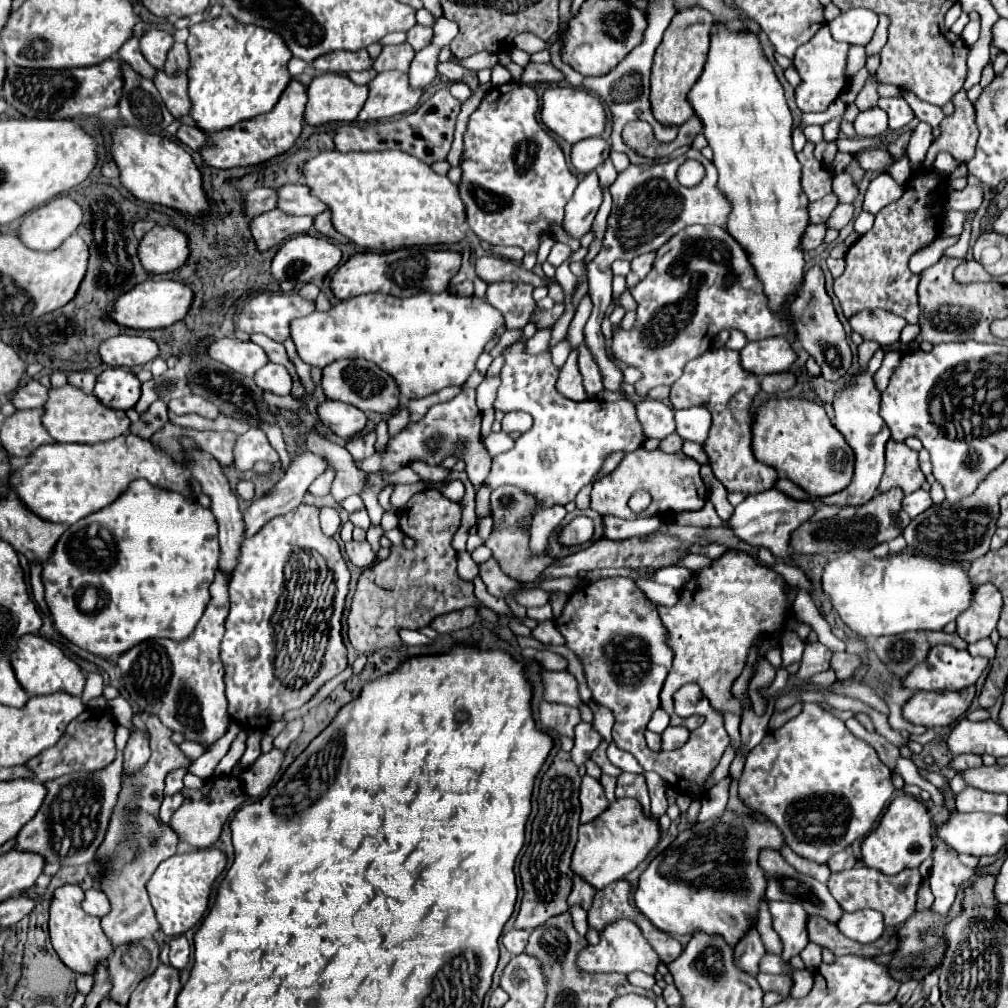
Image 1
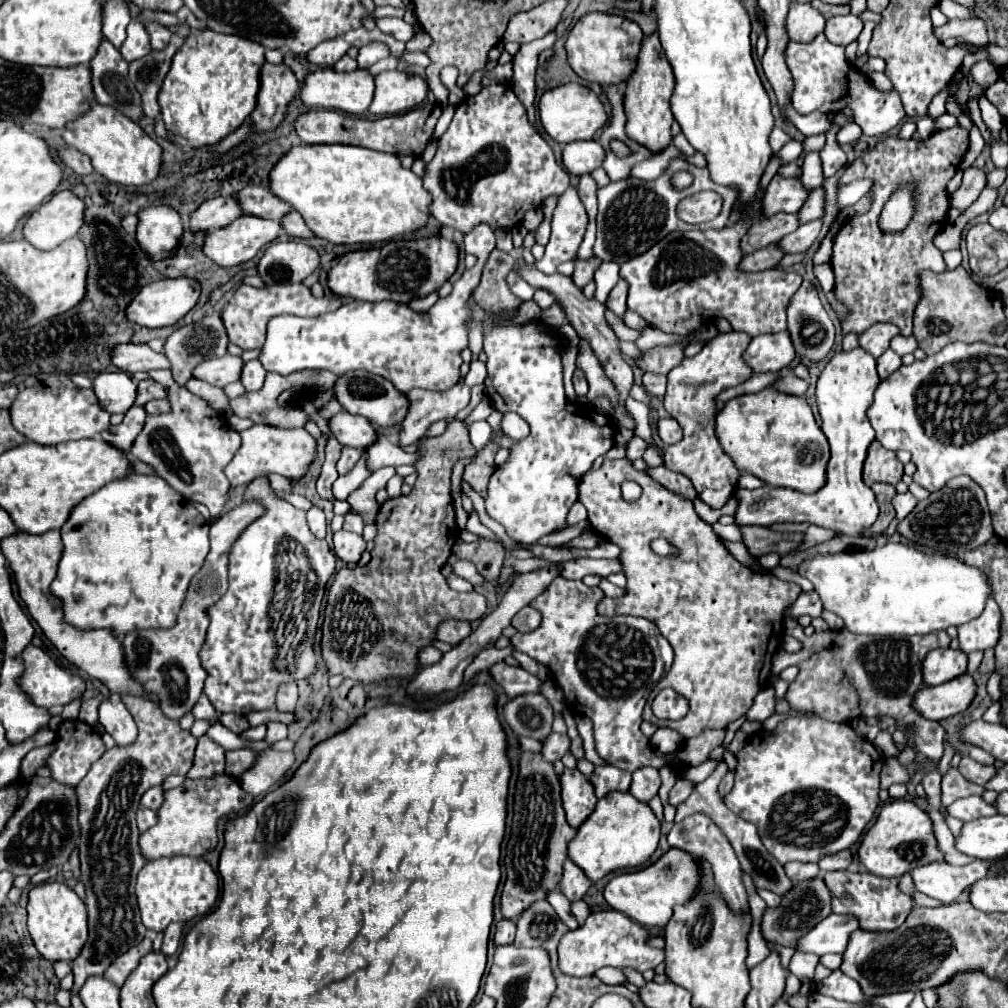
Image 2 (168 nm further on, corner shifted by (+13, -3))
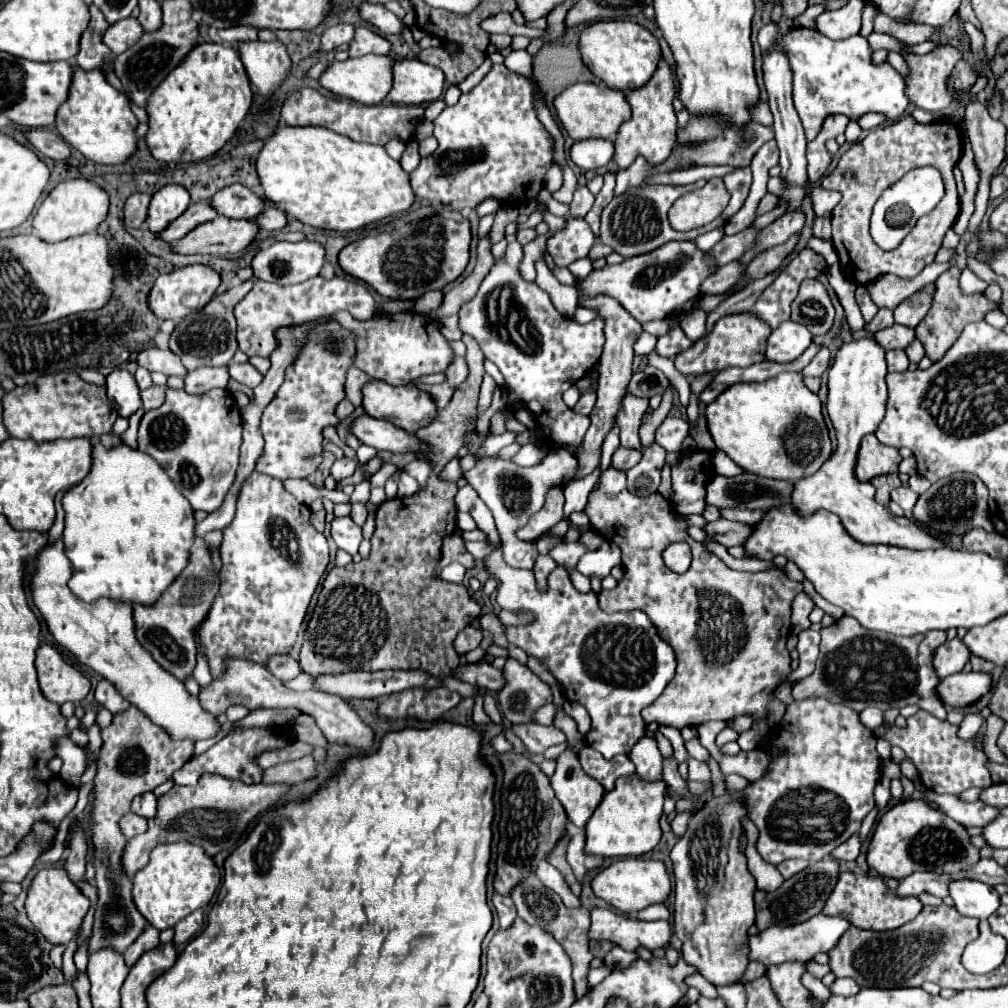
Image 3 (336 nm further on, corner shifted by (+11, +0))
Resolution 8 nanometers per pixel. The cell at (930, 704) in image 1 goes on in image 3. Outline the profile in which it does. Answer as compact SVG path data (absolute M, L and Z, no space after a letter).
M956 673L940 681L940 699L944 699L944 705L952 709L960 709L966 705L976 703L980 697L988 695L992 691L992 677L988 673Z

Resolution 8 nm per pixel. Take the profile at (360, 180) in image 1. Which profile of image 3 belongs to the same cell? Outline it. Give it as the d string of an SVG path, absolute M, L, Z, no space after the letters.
M278 125L276 131L266 139L258 159L256 171L264 197L284 209L284 213L296 217L304 225L332 231L354 231L368 223L374 223L386 215L406 211L414 203L414 193L408 181L408 173L402 171L400 163L388 157L384 147L372 143L352 141L350 137L338 135L320 125L288 127Z

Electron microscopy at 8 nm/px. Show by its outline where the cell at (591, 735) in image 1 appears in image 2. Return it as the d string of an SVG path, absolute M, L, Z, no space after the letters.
M552 732L550 738L544 740L544 750L542 756L546 762L556 762L562 760L562 756L570 750L570 738L566 734L556 734Z

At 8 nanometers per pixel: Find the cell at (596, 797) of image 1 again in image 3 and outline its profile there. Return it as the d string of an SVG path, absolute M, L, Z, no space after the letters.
M566 749L556 759L556 771L550 777L550 785L560 799L568 821L580 829L588 823L604 797L604 787L582 771L580 761L572 749Z

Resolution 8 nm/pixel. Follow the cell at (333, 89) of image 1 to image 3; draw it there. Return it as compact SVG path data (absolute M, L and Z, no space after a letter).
M364 55L360 59L346 59L346 61L334 61L326 73L320 77L320 85L336 95L348 97L352 101L364 103L364 105L376 105L384 99L364 99L364 97L386 97L392 89L392 65L394 59L390 55Z

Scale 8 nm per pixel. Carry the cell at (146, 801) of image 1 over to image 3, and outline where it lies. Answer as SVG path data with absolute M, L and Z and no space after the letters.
M134 705L116 713L112 723L100 729L104 745L98 759L98 773L94 779L92 799L92 833L94 833L94 863L96 863L96 887L98 903L90 939L90 953L100 947L116 947L116 951L128 949L136 937L144 931L146 921L140 917L132 901L132 881L124 877L120 857L124 851L124 837L120 837L118 819L130 811L130 803L136 795L154 791L160 783L168 781L176 769L180 769L194 753L192 741L172 741L158 725L154 725Z

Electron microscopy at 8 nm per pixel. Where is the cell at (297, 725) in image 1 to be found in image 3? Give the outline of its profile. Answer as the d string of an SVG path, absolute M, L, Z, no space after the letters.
M272 655L272 657L268 659L266 669L268 669L276 679L280 679L280 681L290 681L290 679L294 679L296 675L302 673L298 661L292 659L290 655L278 655L278 657Z

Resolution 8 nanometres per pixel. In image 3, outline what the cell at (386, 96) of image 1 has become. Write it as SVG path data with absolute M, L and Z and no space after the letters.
M404 59L394 65L394 85L388 97L422 97L422 99L386 99L388 103L420 105L436 101L444 91L442 69L422 63L420 59Z

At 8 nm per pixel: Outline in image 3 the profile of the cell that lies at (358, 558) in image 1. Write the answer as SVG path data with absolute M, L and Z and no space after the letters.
M334 517L330 523L330 535L338 549L356 555L362 541L362 529L350 517Z

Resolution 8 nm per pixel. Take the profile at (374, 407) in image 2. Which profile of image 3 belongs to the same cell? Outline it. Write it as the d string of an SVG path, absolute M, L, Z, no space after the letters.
M372 379L364 387L364 411L370 417L392 421L394 425L400 425L402 429L408 429L408 433L416 433L418 429L432 423L432 419L436 417L436 403L432 401L432 397L428 393L420 391L416 385L394 387L394 385L388 385L386 381Z

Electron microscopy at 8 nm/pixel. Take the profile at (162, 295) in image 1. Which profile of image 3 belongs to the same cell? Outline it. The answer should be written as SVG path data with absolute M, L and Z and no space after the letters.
M208 265L180 267L166 275L160 275L156 279L156 285L152 287L152 293L148 297L148 305L150 305L152 313L156 313L156 317L160 317L160 319L182 319L190 313L200 311L212 299L218 285L220 285L220 275L216 269L212 269Z

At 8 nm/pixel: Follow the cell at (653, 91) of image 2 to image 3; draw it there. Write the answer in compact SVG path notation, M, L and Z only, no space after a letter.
M660 59L656 73L652 75L652 79L648 81L644 89L626 93L628 103L632 107L632 119L620 125L618 137L616 137L614 161L620 169L630 167L638 155L644 157L648 165L660 165L672 153L672 147L676 143L676 113L672 107L674 93L676 89L672 83L672 71L664 59Z

